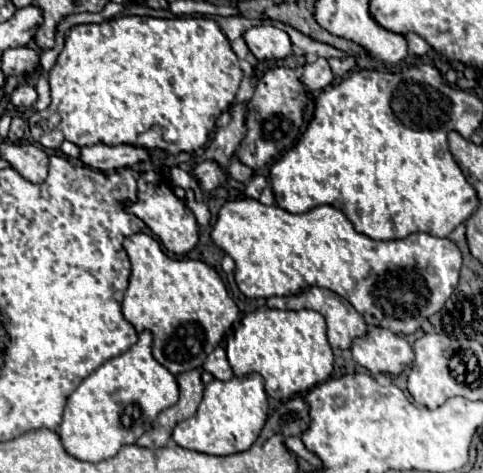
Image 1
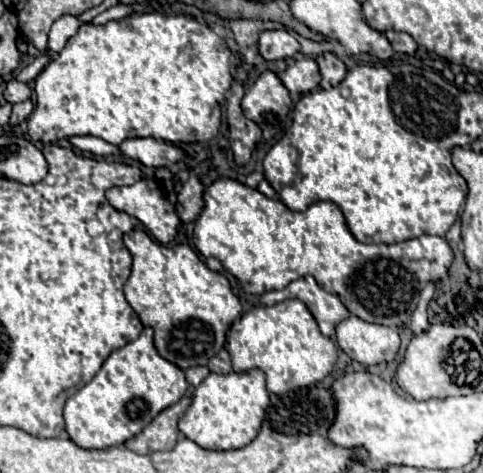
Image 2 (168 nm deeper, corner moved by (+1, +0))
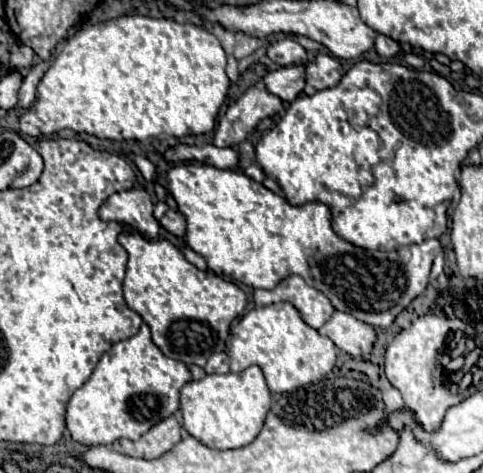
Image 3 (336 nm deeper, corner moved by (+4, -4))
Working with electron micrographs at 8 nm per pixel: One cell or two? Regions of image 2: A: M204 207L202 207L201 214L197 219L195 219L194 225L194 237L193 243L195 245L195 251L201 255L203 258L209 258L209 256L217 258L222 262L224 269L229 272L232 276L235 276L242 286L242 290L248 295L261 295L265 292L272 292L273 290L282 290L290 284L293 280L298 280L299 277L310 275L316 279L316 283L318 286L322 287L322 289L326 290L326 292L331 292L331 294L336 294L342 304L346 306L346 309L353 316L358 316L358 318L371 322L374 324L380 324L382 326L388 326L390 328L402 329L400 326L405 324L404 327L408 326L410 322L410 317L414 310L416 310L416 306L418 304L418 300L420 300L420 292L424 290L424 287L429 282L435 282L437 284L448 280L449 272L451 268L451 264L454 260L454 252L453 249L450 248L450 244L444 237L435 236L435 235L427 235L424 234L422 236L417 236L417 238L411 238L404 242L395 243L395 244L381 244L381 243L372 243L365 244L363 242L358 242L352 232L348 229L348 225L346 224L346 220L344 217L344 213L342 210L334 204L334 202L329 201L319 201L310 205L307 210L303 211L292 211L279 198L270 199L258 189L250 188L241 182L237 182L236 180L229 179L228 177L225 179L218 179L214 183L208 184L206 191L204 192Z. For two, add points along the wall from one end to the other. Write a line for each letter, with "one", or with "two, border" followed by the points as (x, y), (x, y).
A: one

